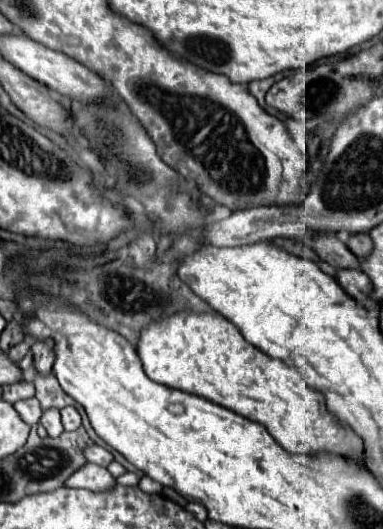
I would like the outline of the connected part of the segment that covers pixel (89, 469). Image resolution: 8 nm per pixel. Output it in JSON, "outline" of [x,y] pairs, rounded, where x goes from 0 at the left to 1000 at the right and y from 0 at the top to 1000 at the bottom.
{"outline":[[[225,877],[219,885],[198,888],[178,907],[178,922],[225,922],[240,930],[277,930],[303,919],[303,907],[287,900],[287,892],[256,877]]]}

